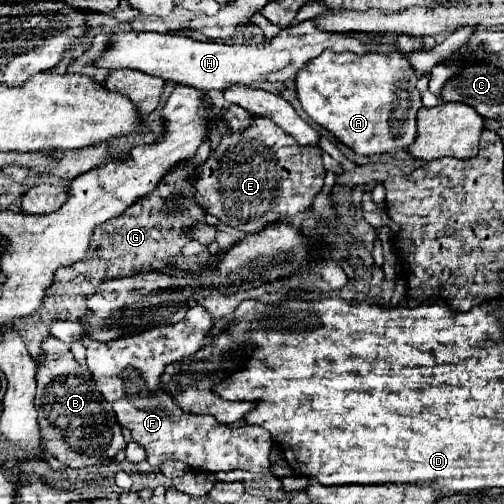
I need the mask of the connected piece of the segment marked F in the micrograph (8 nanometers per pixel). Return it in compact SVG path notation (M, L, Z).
M201 305L189 307L183 321L165 327L153 327L139 335L121 337L111 343L87 343L87 367L105 401L111 403L121 427L127 427L133 441L147 451L147 461L159 467L163 461L183 461L195 471L219 473L245 469L251 473L269 473L271 435L257 425L221 425L211 415L187 415L177 403L159 389L159 377L167 363L197 353L207 345L207 331L213 317Z

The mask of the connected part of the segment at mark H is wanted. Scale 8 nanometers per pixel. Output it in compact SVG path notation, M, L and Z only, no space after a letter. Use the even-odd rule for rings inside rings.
M303 21L289 25L279 31L277 37L259 45L225 45L225 43L201 43L187 35L173 33L137 33L119 29L109 39L105 51L95 59L95 65L103 69L137 69L141 73L149 73L161 77L163 81L171 81L177 85L189 85L201 91L225 89L229 85L251 85L255 81L287 81L295 79L297 71L307 65L311 59L321 55L325 49L343 53L351 51L357 55L373 51L389 51L391 47L385 43L363 43L357 39L359 33L325 33L319 31L315 21Z

